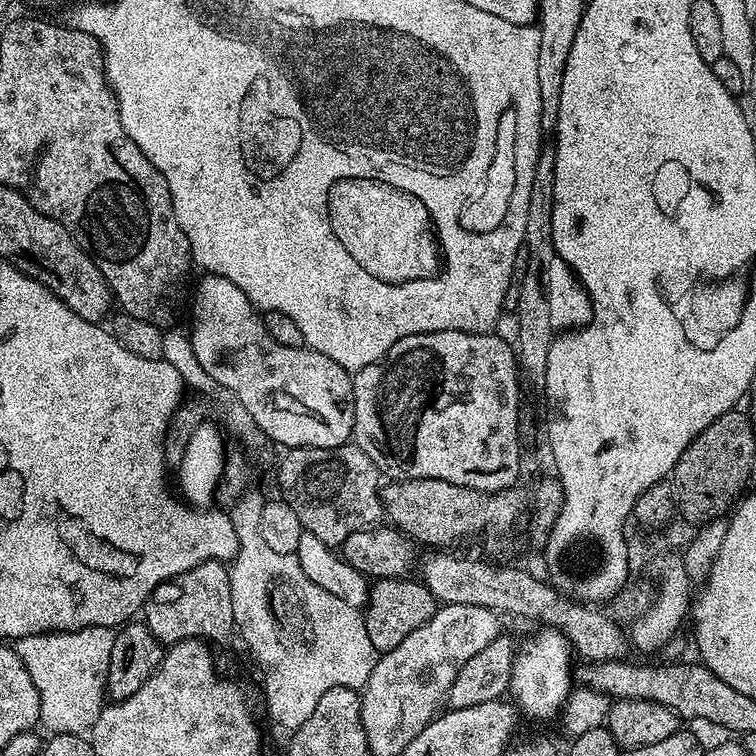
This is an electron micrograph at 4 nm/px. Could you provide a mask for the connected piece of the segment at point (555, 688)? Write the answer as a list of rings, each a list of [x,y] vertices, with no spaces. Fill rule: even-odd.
[[[537,627],[535,638],[521,643],[510,674],[508,692],[511,703],[521,713],[532,718],[555,719],[564,708],[566,698],[574,687],[574,649],[557,628]]]

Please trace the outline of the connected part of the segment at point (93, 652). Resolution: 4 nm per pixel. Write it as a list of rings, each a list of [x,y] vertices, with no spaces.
[[[84,627],[82,630],[70,632],[48,632],[42,635],[28,635],[24,639],[15,641],[14,647],[16,653],[21,658],[26,670],[30,673],[30,678],[34,681],[34,686],[39,692],[39,716],[42,728],[46,728],[51,735],[60,735],[62,733],[70,733],[72,735],[83,735],[91,728],[94,722],[97,721],[98,714],[106,703],[107,693],[107,672],[109,670],[110,653],[114,646],[115,629],[108,627]]]

